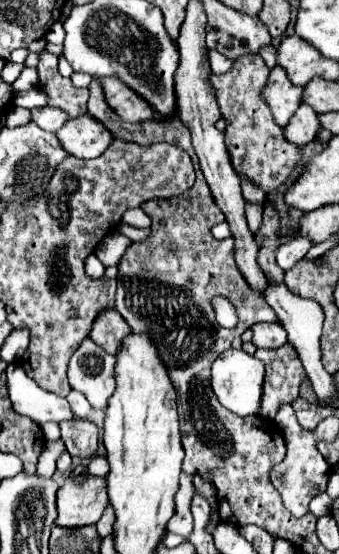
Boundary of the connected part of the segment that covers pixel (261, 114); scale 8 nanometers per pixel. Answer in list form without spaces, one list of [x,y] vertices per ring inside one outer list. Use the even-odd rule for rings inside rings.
[[[240,56],[226,74],[210,74],[220,114],[226,120],[224,142],[230,162],[238,176],[246,176],[264,192],[276,190],[290,176],[302,156],[298,146],[284,140],[282,128],[274,122],[274,116],[264,100],[260,100],[260,88],[264,86],[268,74],[270,70],[260,56]]]

